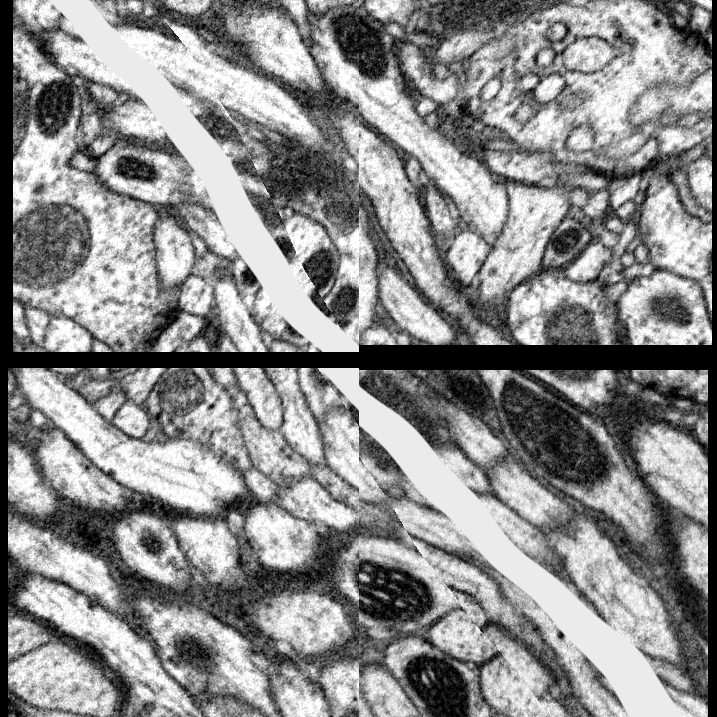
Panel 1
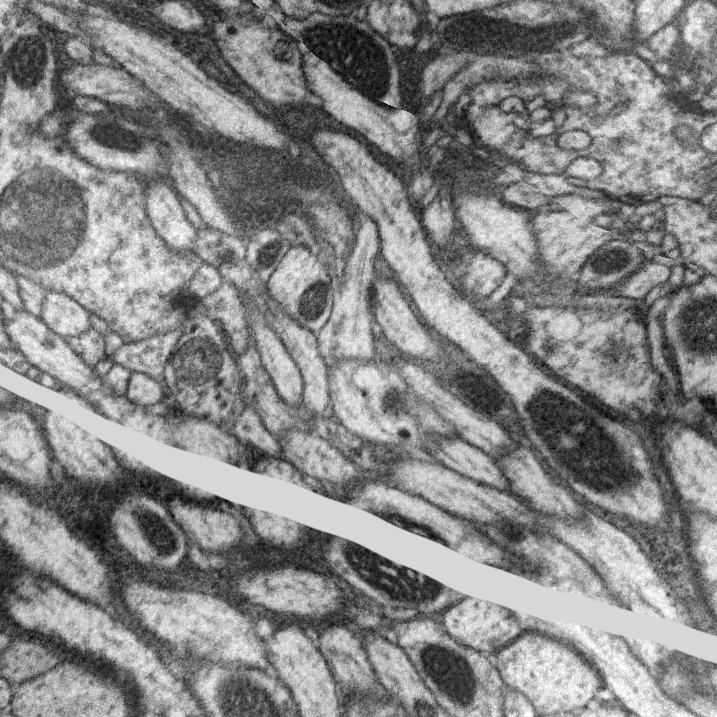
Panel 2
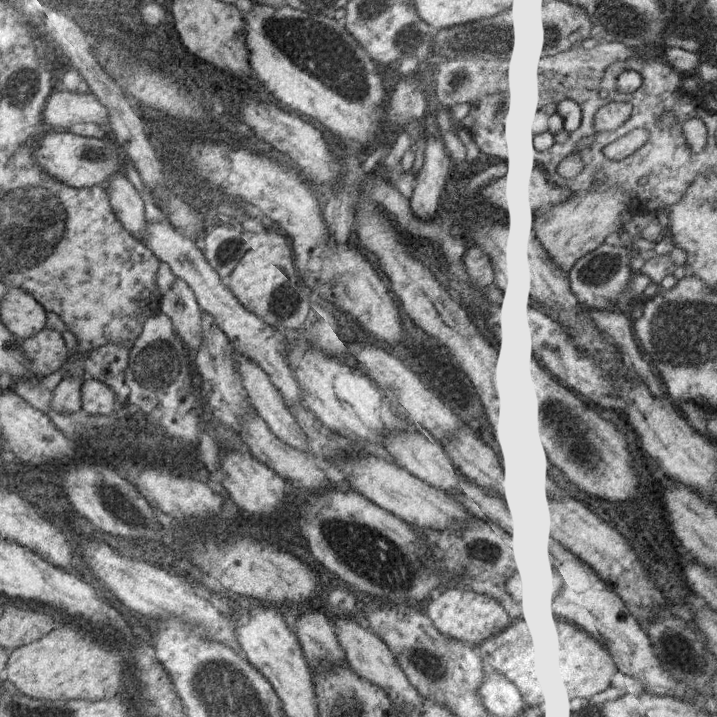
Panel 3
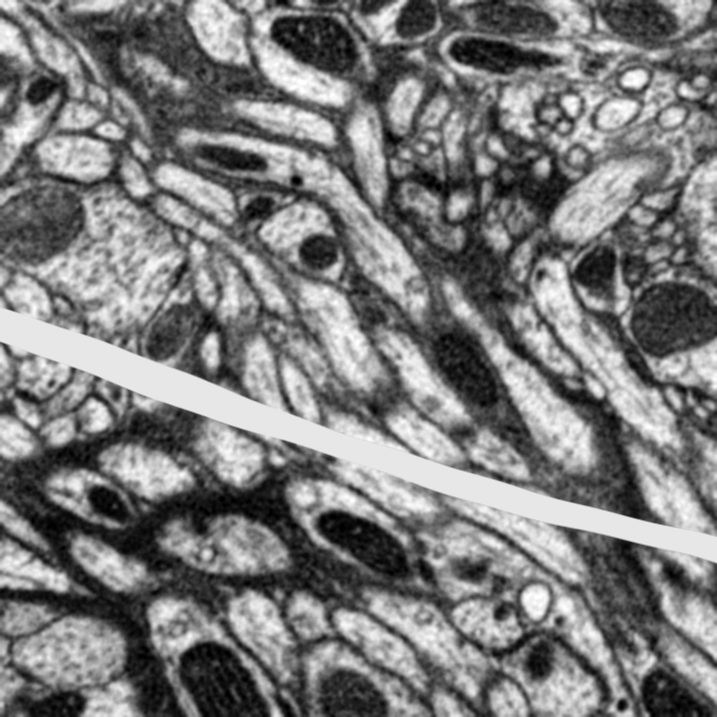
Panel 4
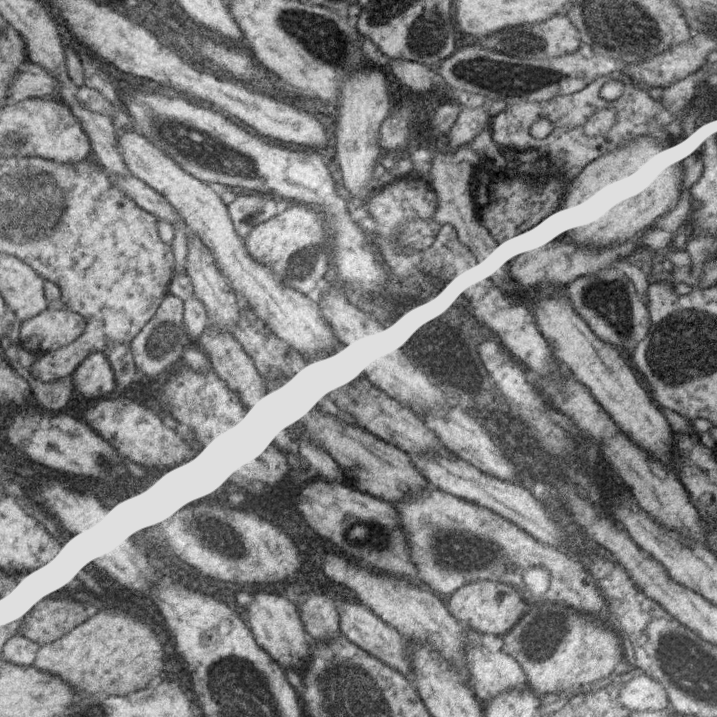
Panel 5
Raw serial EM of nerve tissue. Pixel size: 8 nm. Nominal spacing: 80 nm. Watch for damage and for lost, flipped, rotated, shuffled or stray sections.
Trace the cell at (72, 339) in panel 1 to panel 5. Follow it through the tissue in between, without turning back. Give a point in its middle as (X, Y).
(24, 290)

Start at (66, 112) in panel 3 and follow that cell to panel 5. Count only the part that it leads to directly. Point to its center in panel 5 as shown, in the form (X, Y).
(33, 81)

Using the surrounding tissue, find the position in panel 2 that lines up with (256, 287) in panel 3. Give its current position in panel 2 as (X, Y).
(294, 281)

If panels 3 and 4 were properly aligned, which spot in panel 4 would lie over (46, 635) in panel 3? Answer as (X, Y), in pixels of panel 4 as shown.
(46, 629)

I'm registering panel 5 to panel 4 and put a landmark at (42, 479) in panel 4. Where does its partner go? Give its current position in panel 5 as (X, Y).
(47, 439)

